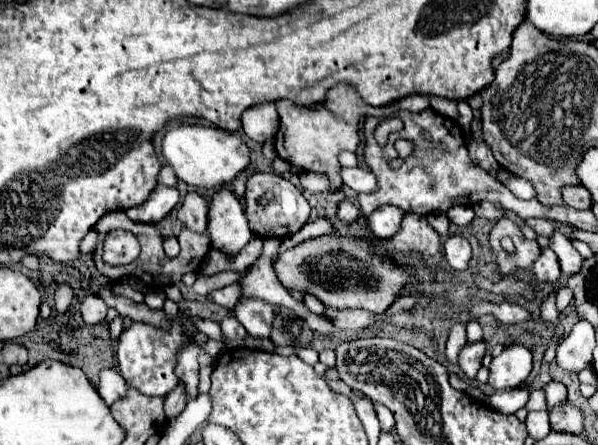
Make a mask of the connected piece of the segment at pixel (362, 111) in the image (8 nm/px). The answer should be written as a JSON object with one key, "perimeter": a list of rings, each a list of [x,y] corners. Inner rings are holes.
{"perimeter":[[[339,83],[335,87],[331,87],[327,91],[325,101],[319,107],[299,107],[293,101],[281,99],[275,103],[277,113],[279,113],[279,131],[275,135],[275,151],[281,159],[285,159],[287,163],[303,169],[303,171],[317,171],[317,173],[325,173],[331,183],[335,185],[335,189],[341,187],[341,179],[339,179],[339,161],[337,155],[343,149],[355,151],[359,145],[359,121],[367,115],[391,115],[397,111],[411,111],[411,113],[421,113],[423,109],[429,109],[429,97],[423,95],[411,95],[399,101],[393,101],[391,105],[385,107],[371,107],[367,105],[357,91],[353,89],[353,85],[349,83]]]}

